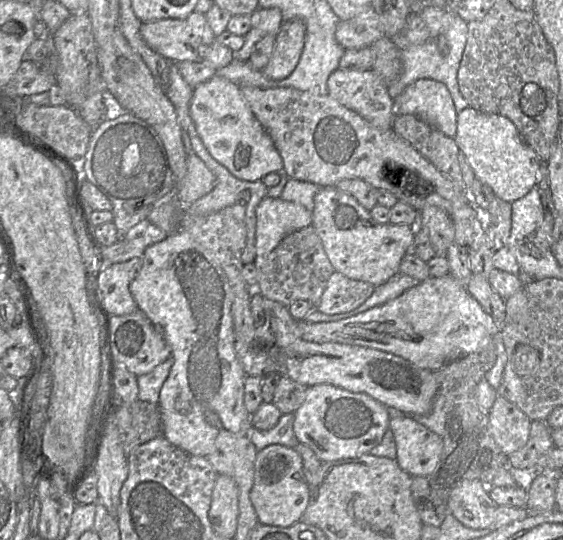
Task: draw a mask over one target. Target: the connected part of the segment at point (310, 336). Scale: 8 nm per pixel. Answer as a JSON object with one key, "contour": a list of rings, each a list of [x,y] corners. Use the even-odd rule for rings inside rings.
{"contour":[[[453,276],[430,277],[400,296],[355,316],[334,321],[297,323],[305,341],[337,342],[381,350],[431,371],[475,352],[480,343],[494,337],[499,328],[482,306]]]}

